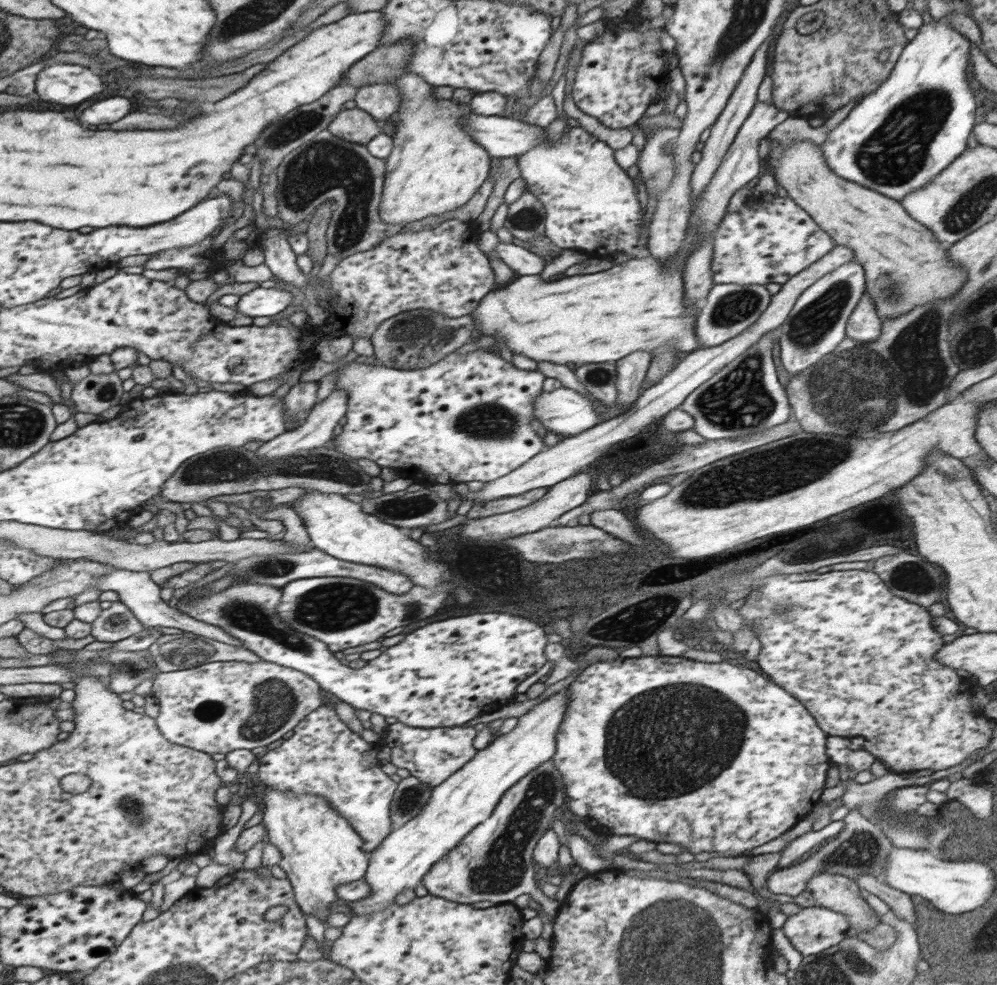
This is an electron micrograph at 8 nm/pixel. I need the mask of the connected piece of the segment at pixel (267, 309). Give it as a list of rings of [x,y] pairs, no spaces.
[[[257,287],[240,296],[237,310],[244,315],[273,317],[275,314],[288,308],[292,302],[292,294],[279,287]]]

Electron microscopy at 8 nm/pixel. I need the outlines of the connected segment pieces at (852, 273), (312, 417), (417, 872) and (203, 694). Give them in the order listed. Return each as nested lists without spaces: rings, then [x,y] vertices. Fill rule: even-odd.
[[[858,261],[844,263],[819,278],[796,299],[786,321],[780,325],[781,361],[790,374],[813,368],[822,357],[838,348],[847,337],[847,320],[866,288],[865,270]]]
[[[334,389],[328,398],[324,399],[320,404],[316,404],[307,417],[305,422],[295,430],[286,431],[276,436],[272,441],[266,442],[256,449],[256,453],[265,458],[265,460],[283,460],[290,456],[296,456],[302,450],[312,450],[316,448],[324,448],[324,444],[330,441],[334,434],[334,428],[340,422],[340,419],[347,414],[348,409],[348,391],[344,389]]]
[[[566,689],[552,694],[544,701],[536,704],[529,713],[518,718],[516,727],[510,733],[498,734],[488,745],[476,751],[476,755],[466,761],[460,770],[454,772],[444,782],[433,787],[432,795],[421,807],[418,816],[406,822],[402,827],[394,829],[376,848],[368,854],[369,864],[364,876],[365,883],[371,888],[371,896],[350,903],[356,916],[374,914],[395,903],[395,898],[404,890],[415,890],[420,886],[420,880],[428,873],[428,869],[440,861],[446,853],[452,852],[456,845],[460,844],[464,836],[472,831],[476,825],[485,821],[500,802],[504,792],[512,788],[516,782],[524,778],[528,772],[538,768],[554,756],[556,750],[556,734],[562,722],[564,712],[568,708]]]
[[[228,661],[209,662],[197,667],[162,672],[155,676],[151,695],[159,699],[161,710],[155,721],[159,731],[170,742],[204,751],[206,754],[228,754],[231,750],[252,750],[268,746],[322,706],[320,686],[306,674],[268,661],[255,663]]]

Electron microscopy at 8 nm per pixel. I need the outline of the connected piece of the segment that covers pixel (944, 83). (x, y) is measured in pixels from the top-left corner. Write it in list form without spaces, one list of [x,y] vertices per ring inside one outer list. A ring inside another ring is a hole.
[[[945,17],[926,18],[917,35],[905,44],[888,78],[870,95],[856,102],[842,123],[822,142],[822,154],[830,170],[848,182],[856,182],[896,201],[902,201],[936,178],[967,149],[968,138],[976,124],[976,98],[966,78],[970,47],[968,38]]]

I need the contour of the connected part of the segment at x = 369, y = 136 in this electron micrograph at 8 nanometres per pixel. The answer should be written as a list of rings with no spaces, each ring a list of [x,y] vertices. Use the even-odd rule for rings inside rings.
[[[358,107],[342,109],[330,122],[328,130],[334,136],[361,145],[367,145],[382,132],[377,119]]]

